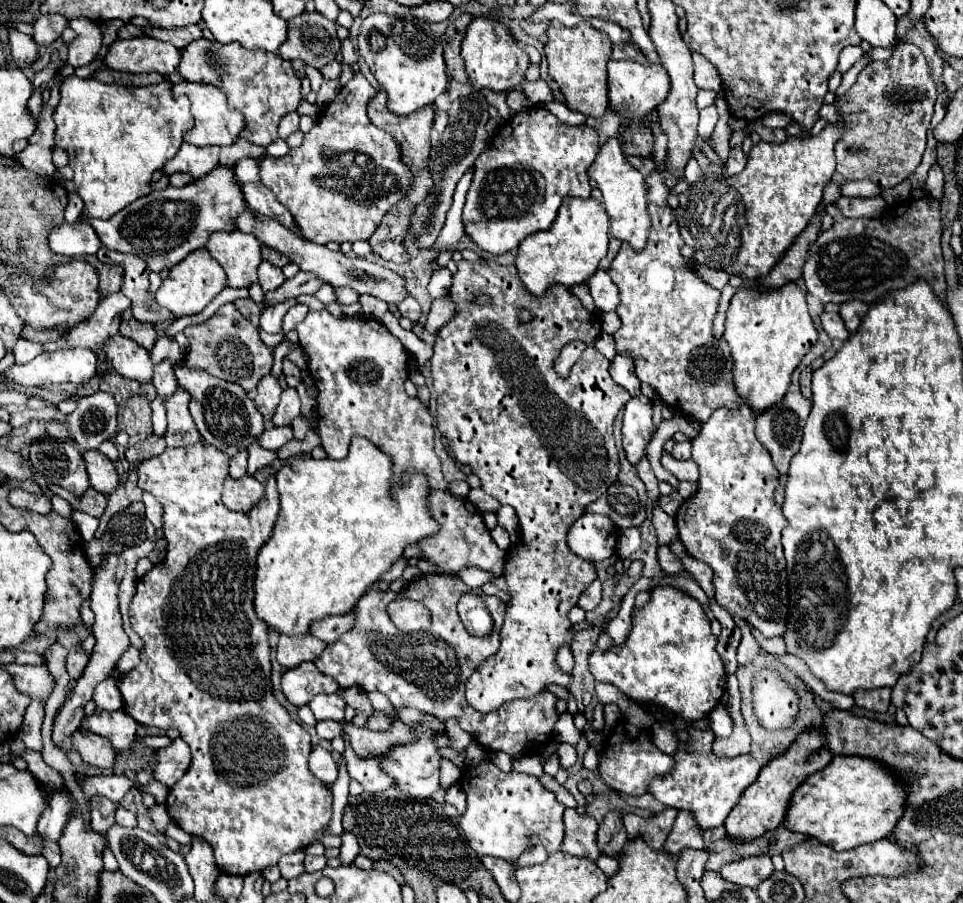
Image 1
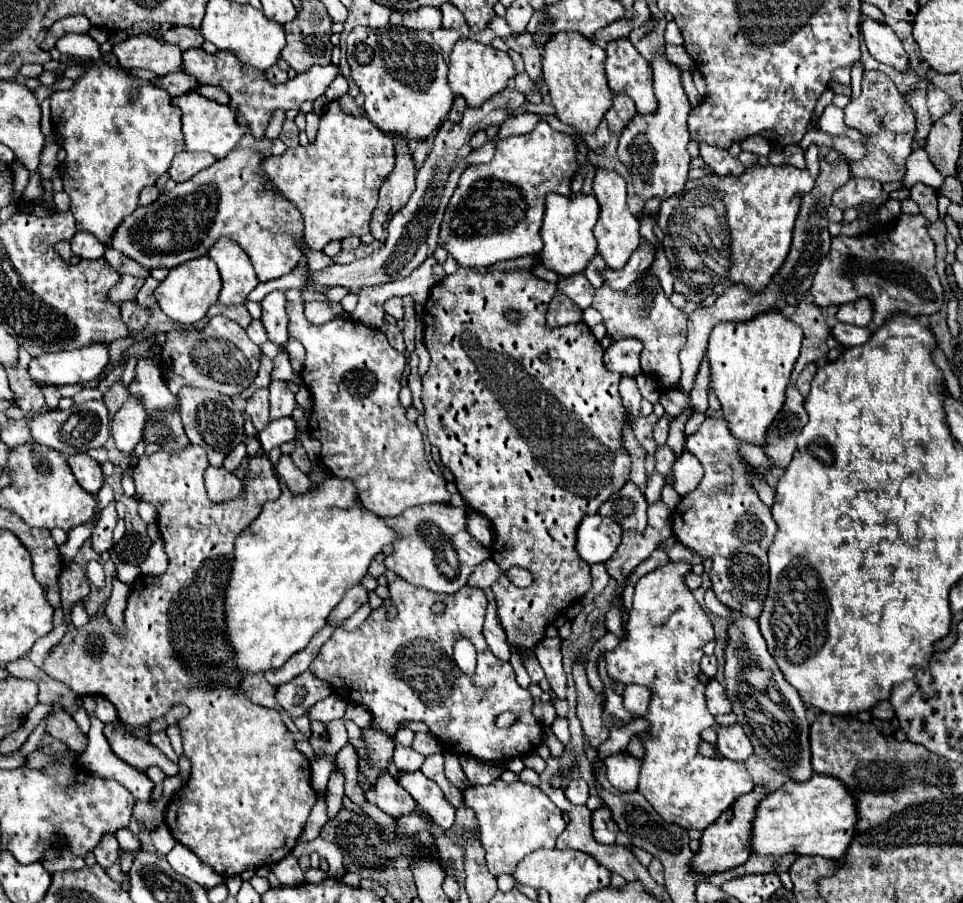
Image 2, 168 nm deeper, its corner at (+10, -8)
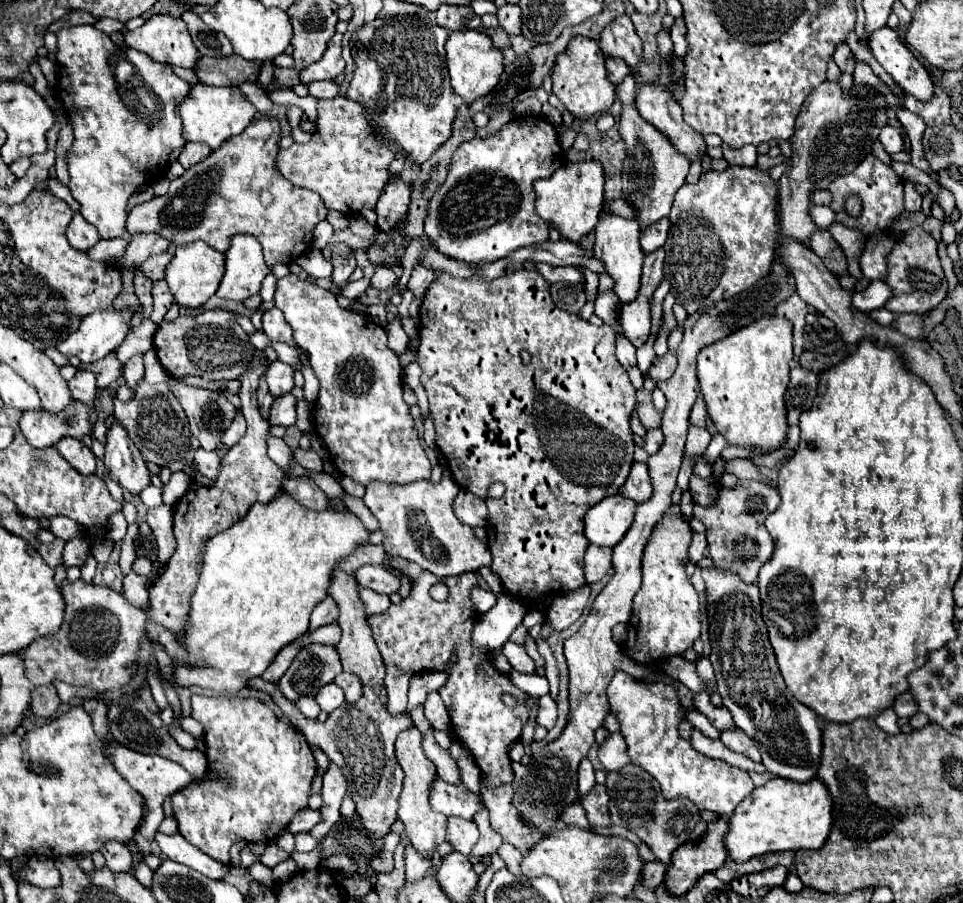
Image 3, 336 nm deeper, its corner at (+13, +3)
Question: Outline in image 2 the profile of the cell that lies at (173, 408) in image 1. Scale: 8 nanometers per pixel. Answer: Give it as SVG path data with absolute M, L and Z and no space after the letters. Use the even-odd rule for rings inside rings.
M151 351L147 353L147 357L137 359L137 377L129 385L129 391L141 401L149 421L155 421L153 409L161 409L161 413L167 413L179 407L177 397L167 389L167 383L163 381L161 369L155 365Z

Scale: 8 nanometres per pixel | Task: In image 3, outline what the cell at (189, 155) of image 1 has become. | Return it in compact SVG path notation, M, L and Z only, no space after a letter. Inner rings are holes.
M186 142L184 150L182 150L180 156L178 156L178 162L180 162L184 168L192 168L194 164L202 162L204 158L208 158L210 152L212 152L210 146L204 146L204 144L200 144L200 142Z

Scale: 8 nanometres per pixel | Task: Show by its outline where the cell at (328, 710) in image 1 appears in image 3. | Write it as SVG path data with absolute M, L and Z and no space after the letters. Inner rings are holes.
M330 682L320 688L320 692L316 694L316 702L324 712L332 712L344 702L344 690L334 682Z

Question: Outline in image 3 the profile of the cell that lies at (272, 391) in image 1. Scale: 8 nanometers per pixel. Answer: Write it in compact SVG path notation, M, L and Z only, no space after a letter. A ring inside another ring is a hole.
M262 376L262 378L260 378L260 388L258 388L258 404L260 404L260 412L262 412L262 416L264 416L266 420L268 420L272 402L274 402L274 398L272 398L268 386L266 386L266 378Z

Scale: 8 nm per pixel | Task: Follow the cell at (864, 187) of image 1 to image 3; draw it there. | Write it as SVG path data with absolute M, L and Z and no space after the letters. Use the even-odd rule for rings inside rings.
M868 154L860 166L856 166L854 172L846 174L846 176L840 176L836 178L828 190L832 192L832 202L830 202L830 208L834 210L836 214L836 222L838 224L844 224L848 228L854 228L858 232L864 234L864 238L872 236L872 234L880 234L880 232L886 232L890 230L892 222L904 212L904 180L894 174L894 170L886 164L882 164L874 154ZM850 194L856 194L860 196L862 204L864 204L864 210L862 210L862 216L860 218L850 218L846 212L844 212L844 198L850 196Z

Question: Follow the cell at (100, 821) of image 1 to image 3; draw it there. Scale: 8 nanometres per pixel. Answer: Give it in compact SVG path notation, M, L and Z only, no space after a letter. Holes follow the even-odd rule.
M106 842L100 850L106 858L106 866L112 872L130 872L130 852L120 842Z

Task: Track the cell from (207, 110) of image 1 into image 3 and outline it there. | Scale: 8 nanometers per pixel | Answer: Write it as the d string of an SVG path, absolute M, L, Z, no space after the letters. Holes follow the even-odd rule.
M198 84L192 88L190 96L180 106L180 116L184 122L184 138L188 142L204 142L216 150L232 136L244 132L244 128L254 120L256 106L238 90L238 88L214 88L206 84Z

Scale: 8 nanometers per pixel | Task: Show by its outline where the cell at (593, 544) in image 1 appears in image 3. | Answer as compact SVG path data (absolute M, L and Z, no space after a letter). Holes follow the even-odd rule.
M622 494L608 496L586 512L586 538L596 546L616 546L634 520L636 502Z

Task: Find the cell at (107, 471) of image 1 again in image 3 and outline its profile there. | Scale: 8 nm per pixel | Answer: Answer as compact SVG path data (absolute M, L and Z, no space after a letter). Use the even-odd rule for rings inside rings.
M64 438L60 444L56 444L56 450L66 458L80 474L94 474L96 470L96 456L88 446L84 446L82 440L76 438Z

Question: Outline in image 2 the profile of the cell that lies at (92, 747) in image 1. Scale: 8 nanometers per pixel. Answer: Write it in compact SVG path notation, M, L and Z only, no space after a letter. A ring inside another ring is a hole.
M59 711L47 717L47 733L59 739L77 757L83 753L83 749L87 749L87 737L81 733L81 729L67 711Z

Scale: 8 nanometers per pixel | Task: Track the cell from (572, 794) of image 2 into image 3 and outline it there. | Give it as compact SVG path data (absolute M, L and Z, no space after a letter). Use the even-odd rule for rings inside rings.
M584 758L580 762L580 768L578 768L578 792L580 792L580 796L588 794L594 784L596 784L596 780L594 780L594 768L592 768L590 760Z

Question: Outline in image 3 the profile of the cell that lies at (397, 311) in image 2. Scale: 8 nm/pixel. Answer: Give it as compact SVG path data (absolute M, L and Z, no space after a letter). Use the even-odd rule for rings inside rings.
M376 266L376 272L374 272L374 276L372 276L370 282L372 282L374 288L386 290L386 288L390 288L396 282L396 274L388 266Z

